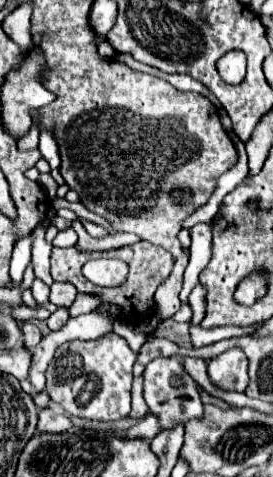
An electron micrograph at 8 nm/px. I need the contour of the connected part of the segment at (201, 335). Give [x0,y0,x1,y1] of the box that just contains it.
[190,326,255,348]

